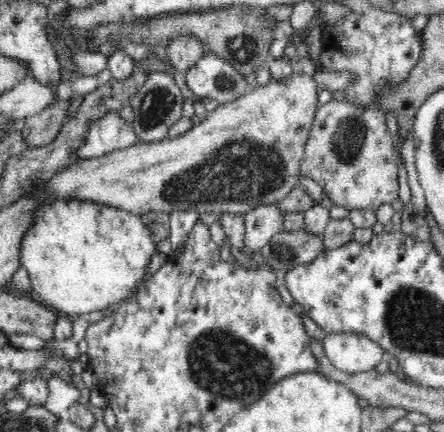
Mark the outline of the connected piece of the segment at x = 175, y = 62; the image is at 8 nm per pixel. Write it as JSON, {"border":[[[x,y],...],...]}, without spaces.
{"border":[[[185,34],[167,42],[165,46],[170,63],[178,72],[188,72],[205,53],[205,47],[196,36]]]}

